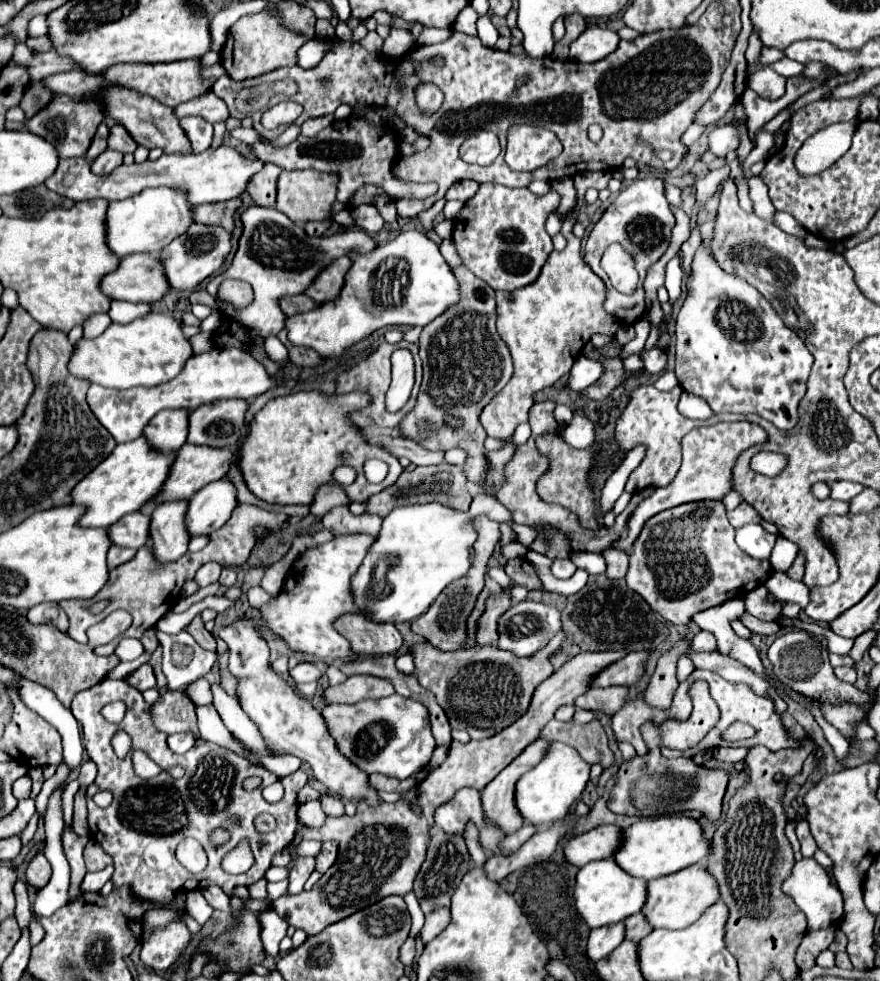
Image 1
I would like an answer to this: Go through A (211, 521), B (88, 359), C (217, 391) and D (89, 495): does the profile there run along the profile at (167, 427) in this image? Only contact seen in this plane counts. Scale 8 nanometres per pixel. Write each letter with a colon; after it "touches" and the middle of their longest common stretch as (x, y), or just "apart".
A: apart
B: apart
C: touches (163, 411)
D: touches (153, 449)

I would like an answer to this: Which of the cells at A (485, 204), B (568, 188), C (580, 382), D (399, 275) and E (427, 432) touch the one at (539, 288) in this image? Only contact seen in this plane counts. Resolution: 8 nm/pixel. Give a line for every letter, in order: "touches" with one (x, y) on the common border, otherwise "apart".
A: touches (530, 282)
B: touches (576, 200)
C: touches (573, 362)
D: apart
E: touches (511, 360)

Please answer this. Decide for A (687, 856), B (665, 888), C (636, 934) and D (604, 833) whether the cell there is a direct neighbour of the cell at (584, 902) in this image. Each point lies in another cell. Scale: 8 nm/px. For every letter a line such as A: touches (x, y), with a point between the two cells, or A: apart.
A: touches (627, 872)
B: touches (645, 896)
C: touches (631, 915)
D: touches (595, 860)

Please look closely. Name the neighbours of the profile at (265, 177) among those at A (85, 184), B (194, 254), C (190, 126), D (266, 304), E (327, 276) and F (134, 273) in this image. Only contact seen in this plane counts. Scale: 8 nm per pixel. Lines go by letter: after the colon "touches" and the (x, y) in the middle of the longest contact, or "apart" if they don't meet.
A: touches (252, 176)
B: apart
C: apart
D: touches (264, 206)
E: apart
F: apart

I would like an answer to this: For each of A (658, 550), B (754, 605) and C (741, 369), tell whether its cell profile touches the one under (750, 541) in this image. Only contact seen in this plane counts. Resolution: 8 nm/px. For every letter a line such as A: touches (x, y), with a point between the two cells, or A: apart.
A: touches (746, 552)
B: apart
C: apart

